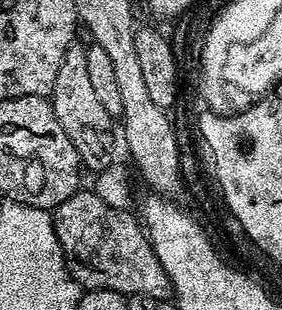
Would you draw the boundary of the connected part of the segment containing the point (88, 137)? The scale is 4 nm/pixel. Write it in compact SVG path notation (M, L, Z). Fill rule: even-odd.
M71 44L68 52L64 52L64 60L60 60L60 72L56 72L56 84L48 98L54 107L56 120L60 120L60 128L68 132L68 140L72 140L76 148L79 163L85 169L87 166L91 172L99 172L108 168L115 157L113 154L116 122L96 97L96 91L88 77L86 46L78 45Z

